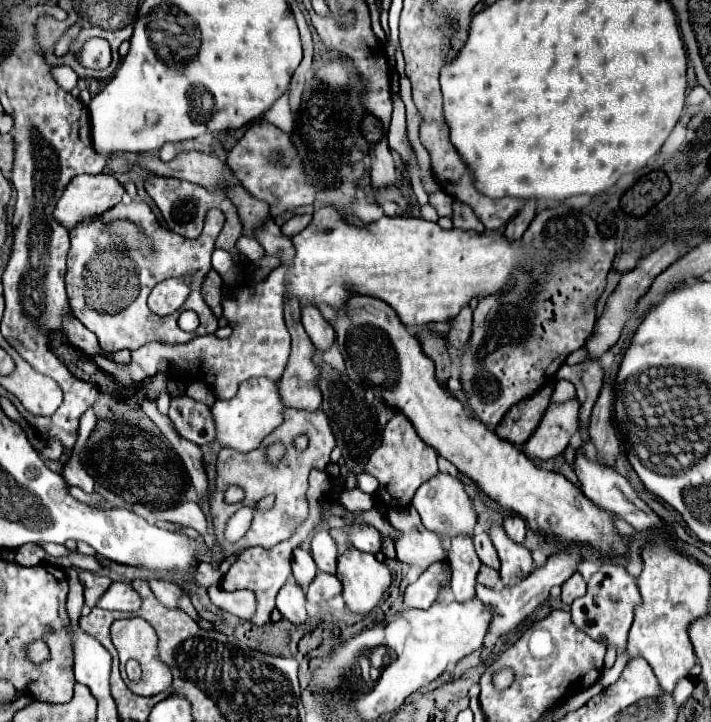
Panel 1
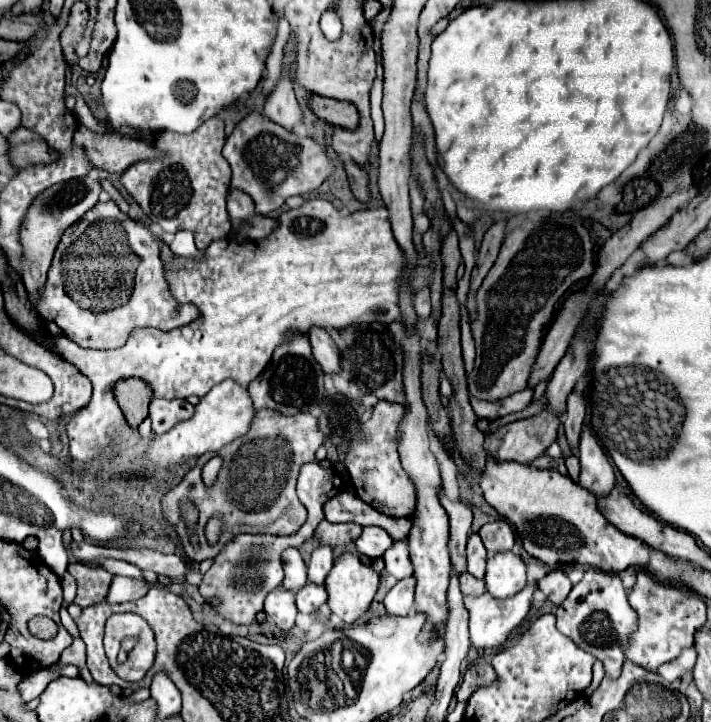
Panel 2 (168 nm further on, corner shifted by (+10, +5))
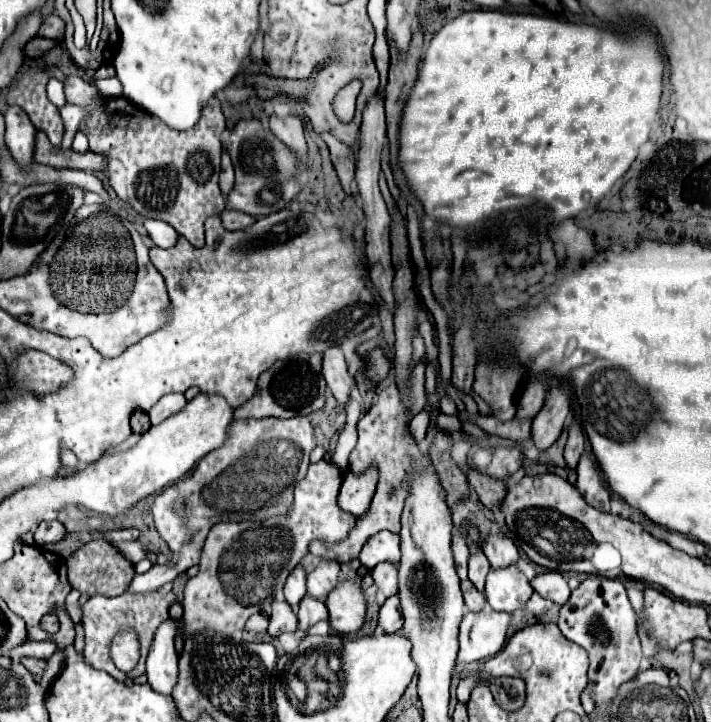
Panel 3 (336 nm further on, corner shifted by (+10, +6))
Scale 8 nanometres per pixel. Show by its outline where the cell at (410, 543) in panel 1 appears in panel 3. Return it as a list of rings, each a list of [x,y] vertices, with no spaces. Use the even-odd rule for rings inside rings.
[[[382,562],[380,566],[374,566],[370,570],[370,576],[374,580],[374,586],[378,586],[386,598],[396,594],[396,566],[392,566],[390,562]]]

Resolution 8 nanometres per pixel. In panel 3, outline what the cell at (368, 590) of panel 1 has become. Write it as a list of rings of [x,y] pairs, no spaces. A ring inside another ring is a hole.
[[[360,580],[340,582],[334,594],[328,594],[324,604],[330,612],[330,626],[338,634],[352,634],[362,628],[366,616],[366,598],[360,588]]]

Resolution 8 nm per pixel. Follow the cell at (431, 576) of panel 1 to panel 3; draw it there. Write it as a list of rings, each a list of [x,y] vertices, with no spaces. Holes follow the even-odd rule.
[[[390,596],[384,606],[380,608],[378,614],[378,630],[386,634],[394,634],[402,628],[402,618],[400,618],[400,600],[396,596]]]

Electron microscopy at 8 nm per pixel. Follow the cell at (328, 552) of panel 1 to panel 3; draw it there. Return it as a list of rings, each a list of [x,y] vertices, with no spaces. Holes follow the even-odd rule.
[[[320,560],[316,570],[308,574],[308,594],[318,600],[326,600],[326,596],[340,582],[340,564],[332,560]]]

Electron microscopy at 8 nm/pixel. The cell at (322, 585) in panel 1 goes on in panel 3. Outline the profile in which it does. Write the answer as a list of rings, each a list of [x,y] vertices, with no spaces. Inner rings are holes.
[[[304,596],[298,608],[298,628],[300,630],[308,630],[310,626],[314,626],[320,620],[328,620],[328,610],[324,606],[324,602],[312,598],[312,596]]]

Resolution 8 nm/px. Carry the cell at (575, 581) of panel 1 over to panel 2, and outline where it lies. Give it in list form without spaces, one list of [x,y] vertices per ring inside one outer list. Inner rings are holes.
[[[556,569],[552,573],[548,573],[544,579],[538,581],[538,587],[544,591],[544,595],[554,603],[554,605],[560,605],[570,589],[572,589],[572,583],[568,579],[568,575],[562,571],[562,569]]]

